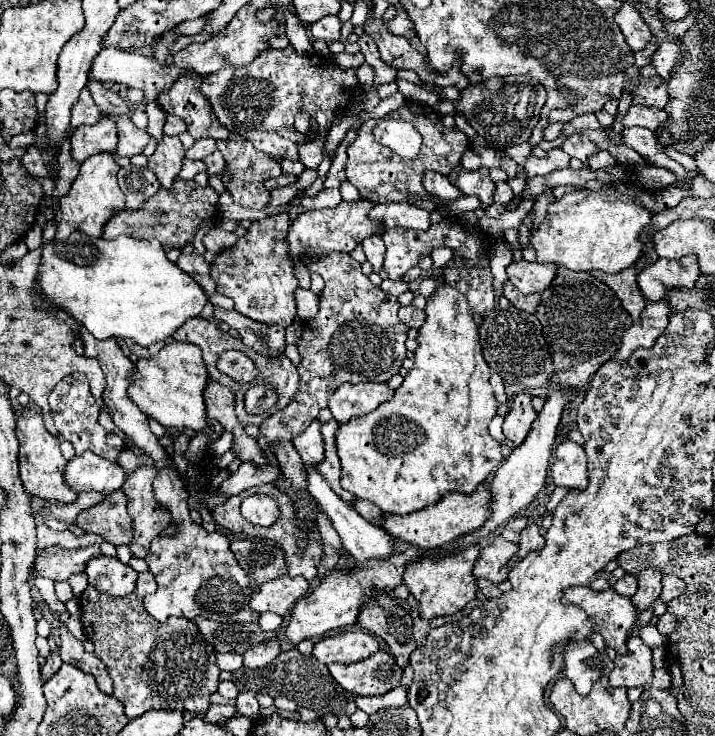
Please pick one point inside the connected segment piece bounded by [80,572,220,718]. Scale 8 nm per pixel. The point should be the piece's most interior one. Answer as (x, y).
(153, 664)

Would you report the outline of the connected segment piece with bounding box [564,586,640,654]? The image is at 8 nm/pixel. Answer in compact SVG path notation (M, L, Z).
M568 588L564 592L564 604L578 604L582 610L586 610L586 614L590 616L590 620L594 622L594 630L598 634L604 636L606 644L610 648L614 648L618 654L628 654L628 646L626 646L626 640L628 636L632 636L632 626L638 622L640 618L640 612L638 608L632 604L630 598L626 596L620 596L618 592L614 590L606 590L606 592L596 592L592 588Z

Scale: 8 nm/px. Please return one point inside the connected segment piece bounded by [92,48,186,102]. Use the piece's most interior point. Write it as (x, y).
(133, 70)

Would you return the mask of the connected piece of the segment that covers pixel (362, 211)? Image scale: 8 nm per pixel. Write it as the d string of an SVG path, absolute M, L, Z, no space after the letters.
M360 198L356 202L340 202L334 208L320 208L320 210L308 210L300 214L290 230L288 230L288 244L290 244L290 254L294 258L298 256L320 256L328 252L352 252L358 242L362 242L366 236L372 236L382 220L372 220L368 212L374 208L374 202Z

